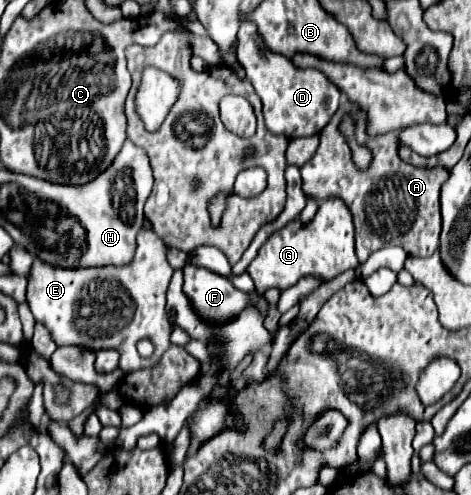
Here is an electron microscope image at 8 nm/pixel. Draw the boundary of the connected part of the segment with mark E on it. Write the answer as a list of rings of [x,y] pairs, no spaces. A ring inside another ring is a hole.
[[[148,229],[138,231],[136,245],[138,245],[136,255],[126,267],[78,267],[78,271],[66,271],[66,267],[50,267],[48,263],[34,259],[26,293],[34,319],[50,331],[52,341],[58,347],[78,345],[78,347],[90,347],[90,351],[114,349],[120,353],[120,369],[124,373],[138,371],[158,363],[162,353],[170,347],[170,331],[172,331],[170,319],[164,309],[166,289],[172,277],[172,267],[166,261],[166,245],[154,231]],[[140,339],[152,341],[154,353],[150,357],[140,357],[140,353],[136,351],[136,343]]]

